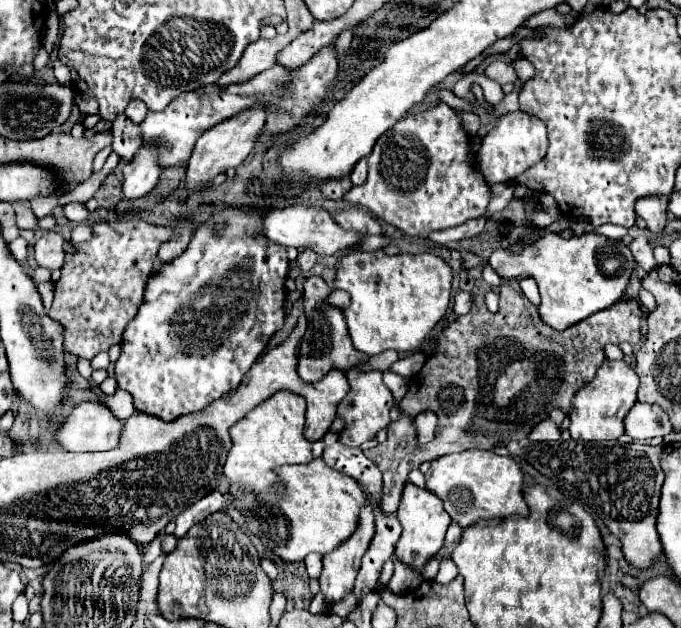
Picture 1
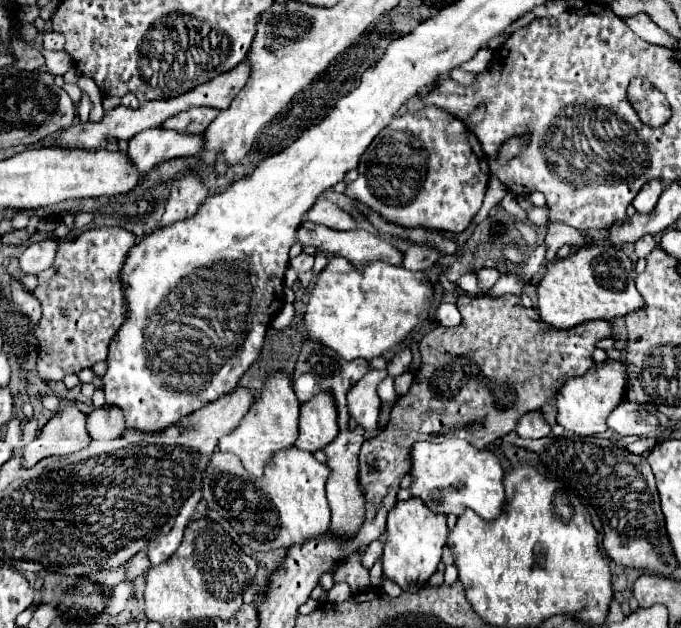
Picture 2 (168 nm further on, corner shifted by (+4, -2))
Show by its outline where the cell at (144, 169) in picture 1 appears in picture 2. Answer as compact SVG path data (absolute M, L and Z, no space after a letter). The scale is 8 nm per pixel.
M148 128L138 132L128 142L128 156L140 170L140 174L150 172L156 164L166 162L170 158L194 156L202 150L204 138L178 134L174 130L164 128Z

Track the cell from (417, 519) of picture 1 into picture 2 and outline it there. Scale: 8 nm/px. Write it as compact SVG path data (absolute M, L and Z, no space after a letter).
M418 498L398 502L390 510L386 524L386 540L382 554L384 576L396 582L402 590L408 590L410 586L426 584L438 568L438 562L442 558L442 548L446 544L446 536L448 536L446 516L432 514Z

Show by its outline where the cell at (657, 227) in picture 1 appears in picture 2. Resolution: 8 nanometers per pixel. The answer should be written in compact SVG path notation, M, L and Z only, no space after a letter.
M658 180L646 182L646 184L642 186L642 190L640 190L640 194L634 198L632 206L634 206L638 212L642 212L642 214L652 212L654 206L656 206L656 202L658 202L658 198L660 198L660 194L662 194L662 190L664 190L664 184L662 184L662 182L658 182Z

